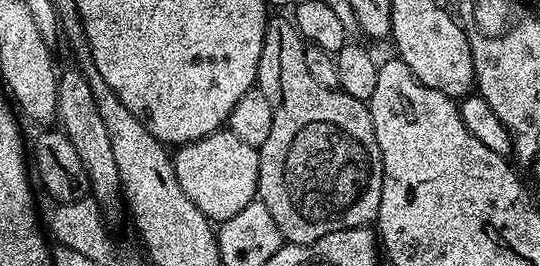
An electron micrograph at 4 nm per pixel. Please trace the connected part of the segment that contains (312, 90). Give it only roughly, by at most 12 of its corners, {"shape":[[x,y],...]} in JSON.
{"shape":[[270,16],[257,197],[288,244],[376,222],[368,104]]}

